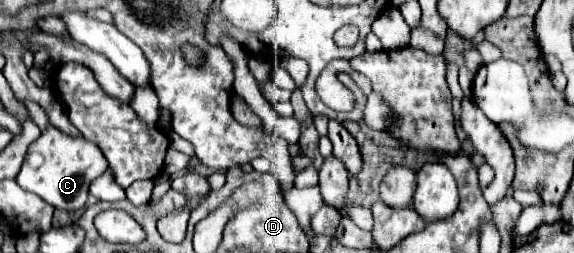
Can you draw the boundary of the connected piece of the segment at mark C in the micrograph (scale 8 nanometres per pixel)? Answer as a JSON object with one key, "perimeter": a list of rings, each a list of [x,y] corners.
{"perimeter":[[[48,125],[48,129],[28,147],[28,153],[16,177],[16,183],[26,191],[36,193],[46,203],[58,209],[78,211],[86,205],[88,185],[92,183],[92,179],[102,175],[106,167],[108,167],[108,161],[94,143],[90,143],[84,137],[72,139],[70,135],[62,135],[62,131]]]}

